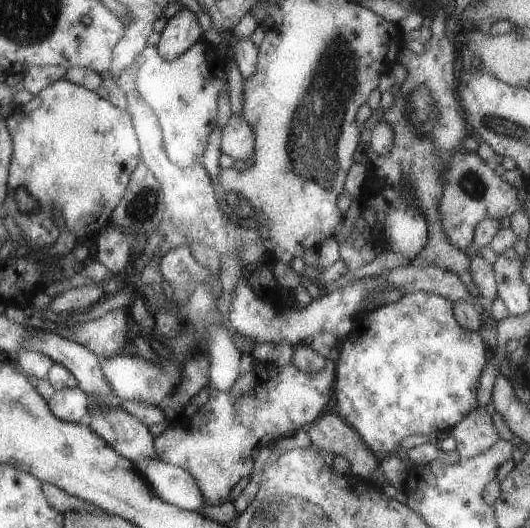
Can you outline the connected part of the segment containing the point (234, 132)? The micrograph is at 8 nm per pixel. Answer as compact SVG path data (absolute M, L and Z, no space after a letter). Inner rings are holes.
M232 115L220 130L220 152L231 156L235 161L248 161L253 154L254 134L245 119Z

